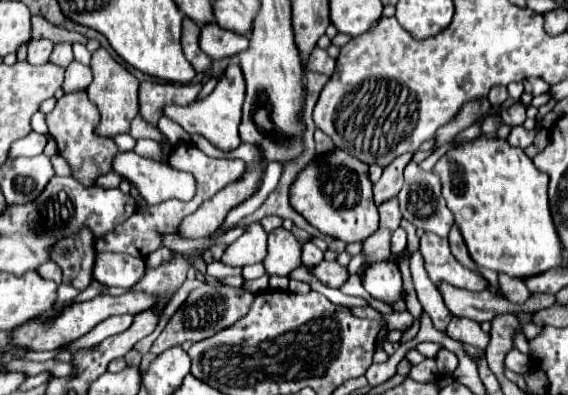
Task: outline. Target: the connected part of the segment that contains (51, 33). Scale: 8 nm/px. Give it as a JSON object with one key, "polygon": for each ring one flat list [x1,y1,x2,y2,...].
{"polygon":[[32,16,32,38,48,38,54,44,56,42,82,42,86,44,86,38,78,32,70,32,66,28,60,28,56,24,50,24,48,20,42,20,42,16]]}

